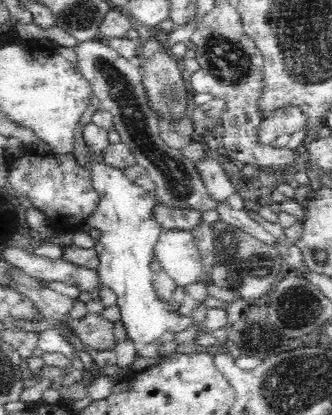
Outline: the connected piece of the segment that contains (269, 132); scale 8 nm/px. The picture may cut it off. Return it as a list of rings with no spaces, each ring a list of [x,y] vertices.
[[[295,105],[272,109],[269,117],[265,117],[257,129],[259,140],[269,145],[282,134],[305,130],[307,120],[308,116]]]

